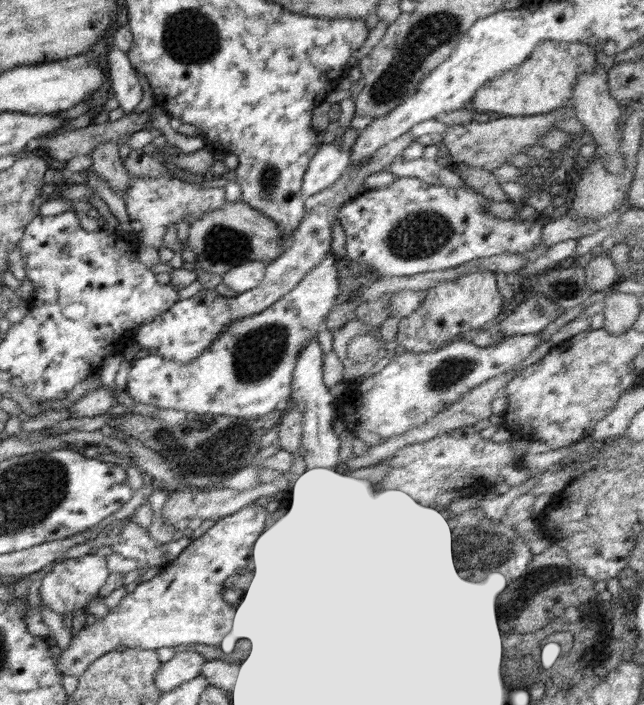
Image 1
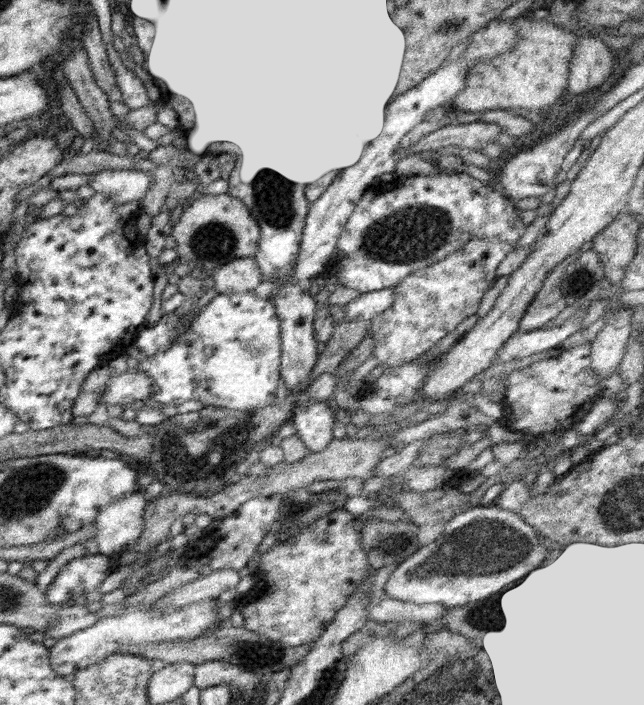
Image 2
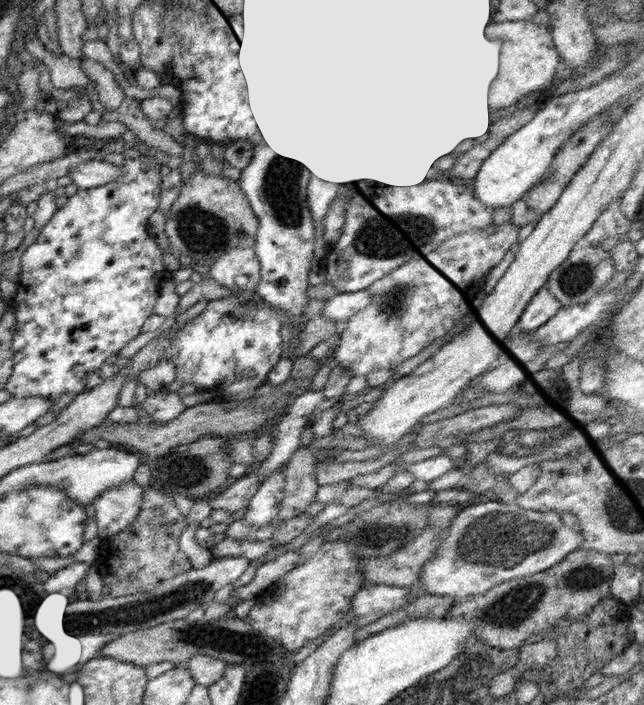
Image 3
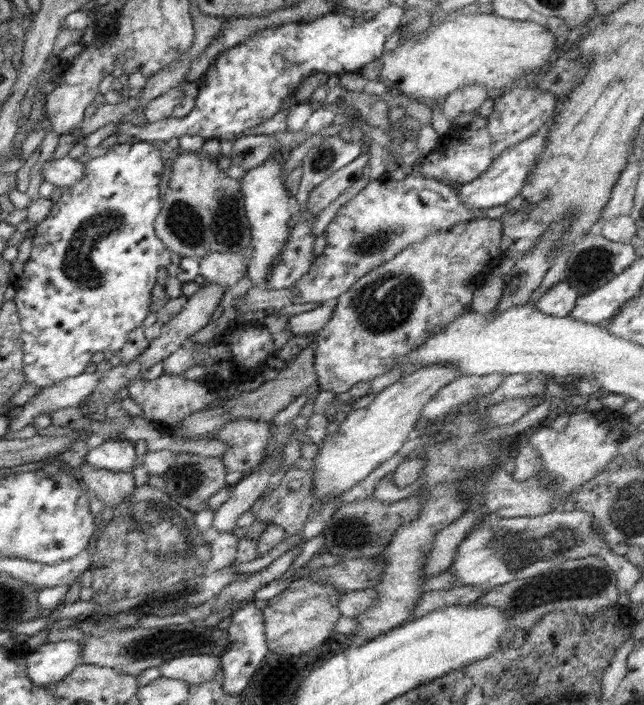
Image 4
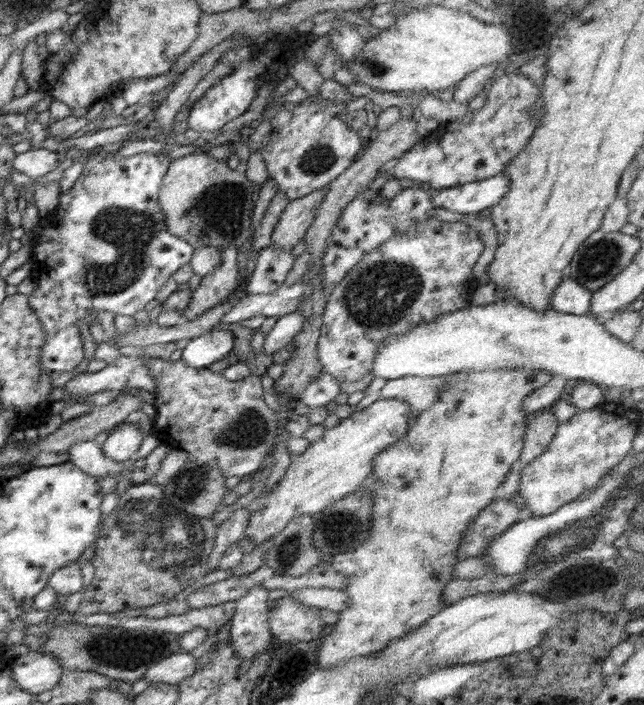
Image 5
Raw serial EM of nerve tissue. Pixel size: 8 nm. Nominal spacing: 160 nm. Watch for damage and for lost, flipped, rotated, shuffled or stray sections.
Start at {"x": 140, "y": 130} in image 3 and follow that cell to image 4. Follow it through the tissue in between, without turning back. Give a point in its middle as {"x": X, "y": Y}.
{"x": 203, "y": 212}

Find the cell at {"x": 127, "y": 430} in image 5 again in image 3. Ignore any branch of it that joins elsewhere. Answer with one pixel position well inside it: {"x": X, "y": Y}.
{"x": 84, "y": 478}

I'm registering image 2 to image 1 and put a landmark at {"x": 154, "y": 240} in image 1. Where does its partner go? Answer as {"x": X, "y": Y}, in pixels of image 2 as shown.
{"x": 154, "y": 240}

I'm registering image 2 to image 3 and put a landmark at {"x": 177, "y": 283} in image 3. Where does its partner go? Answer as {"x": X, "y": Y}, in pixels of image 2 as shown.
{"x": 171, "y": 287}

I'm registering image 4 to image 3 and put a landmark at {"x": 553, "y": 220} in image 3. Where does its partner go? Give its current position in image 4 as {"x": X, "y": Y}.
{"x": 561, "y": 214}

